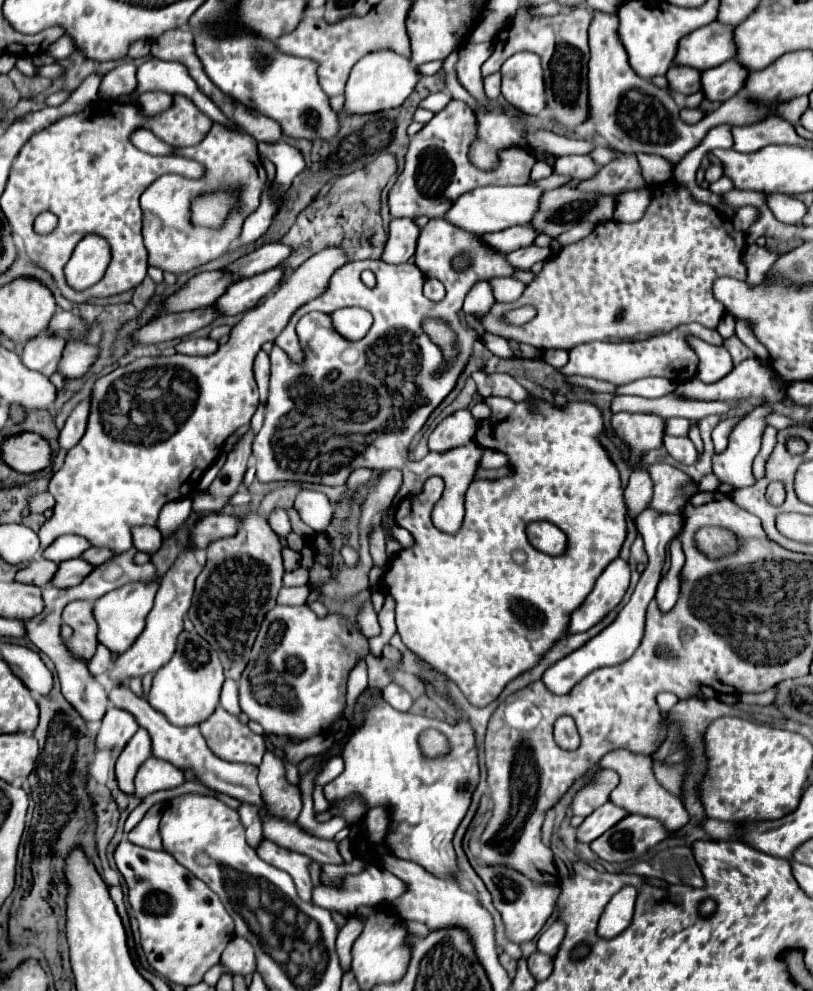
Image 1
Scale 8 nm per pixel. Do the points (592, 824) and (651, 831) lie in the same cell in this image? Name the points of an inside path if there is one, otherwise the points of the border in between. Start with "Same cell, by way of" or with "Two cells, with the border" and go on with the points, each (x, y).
Two cells, with the border (590, 844), (591, 841), (605, 833), (607, 829), (610, 829), (615, 823), (618, 823), (623, 817), (627, 817), (630, 814)

